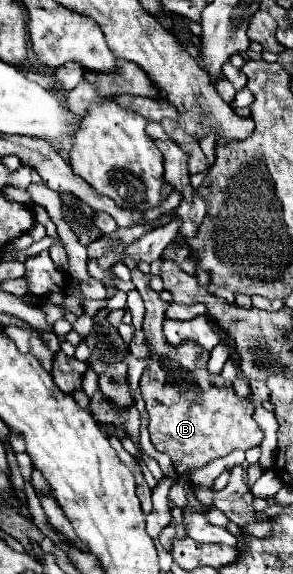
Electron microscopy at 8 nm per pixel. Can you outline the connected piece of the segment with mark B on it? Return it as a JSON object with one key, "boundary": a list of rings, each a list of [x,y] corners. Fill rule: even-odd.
{"boundary":[[[132,270],[132,282],[136,284],[136,290],[142,294],[144,304],[146,304],[144,336],[146,336],[146,342],[150,346],[150,354],[148,354],[150,362],[148,362],[148,366],[142,372],[140,390],[142,390],[142,396],[146,400],[146,410],[150,414],[150,426],[148,426],[148,430],[150,430],[154,448],[160,450],[160,452],[164,452],[164,454],[168,454],[172,458],[172,462],[174,462],[174,468],[176,468],[178,476],[184,476],[184,474],[188,474],[188,470],[202,468],[210,460],[226,456],[226,454],[230,454],[236,448],[248,450],[252,446],[258,446],[262,442],[264,434],[262,434],[260,426],[252,418],[252,412],[254,412],[252,404],[248,400],[240,400],[234,394],[232,382],[224,380],[220,374],[210,374],[208,372],[206,364],[208,364],[210,352],[202,350],[198,346],[198,342],[184,340],[184,342],[180,342],[174,348],[172,348],[172,344],[166,342],[164,332],[162,332],[162,324],[166,320],[164,318],[166,308],[156,308],[156,300],[160,300],[160,296],[158,296],[158,292],[150,290],[150,276],[142,274],[140,270]]]}

